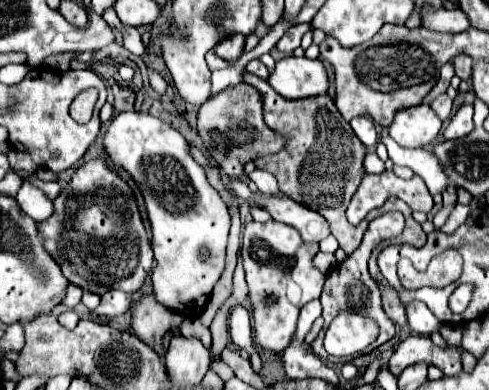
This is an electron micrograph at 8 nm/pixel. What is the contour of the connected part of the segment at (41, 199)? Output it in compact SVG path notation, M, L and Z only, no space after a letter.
M24 181L24 185L20 187L20 191L16 195L16 201L18 201L20 209L26 215L30 215L34 221L44 221L54 211L52 209L52 201L46 199L46 195L40 189L32 187L28 181Z

